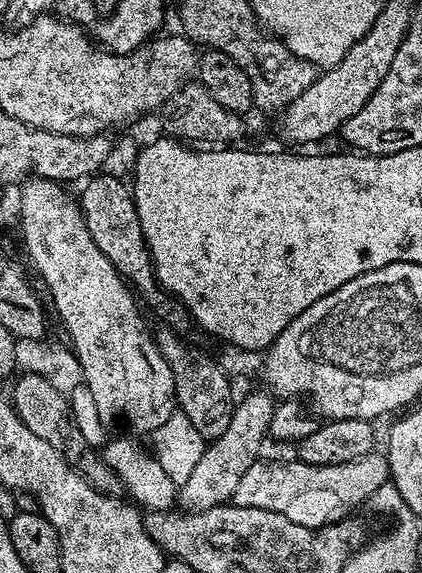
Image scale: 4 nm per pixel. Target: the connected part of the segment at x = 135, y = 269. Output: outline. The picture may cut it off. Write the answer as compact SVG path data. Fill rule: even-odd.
M99 173L88 178L82 184L83 192L78 192L77 195L77 202L83 210L89 235L96 242L97 249L101 249L101 253L105 253L109 261L113 261L113 265L128 284L163 314L163 319L167 322L164 324L176 333L182 332L182 327L189 323L187 308L169 297L168 292L159 286L159 280L155 277L155 261L151 257L151 250L147 248L145 233L137 217L137 205L132 188L128 184L126 187L117 176L107 174Z

